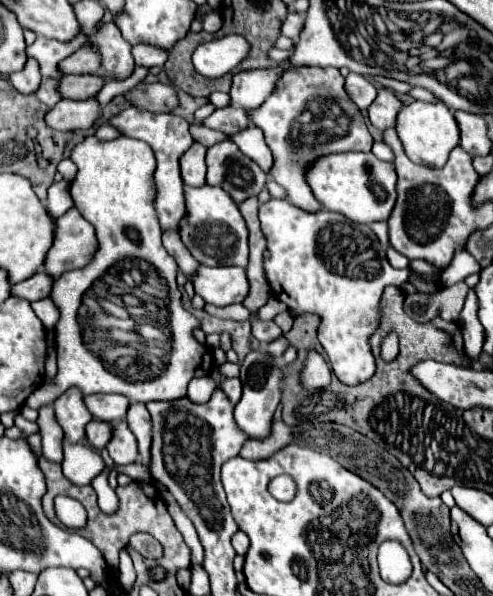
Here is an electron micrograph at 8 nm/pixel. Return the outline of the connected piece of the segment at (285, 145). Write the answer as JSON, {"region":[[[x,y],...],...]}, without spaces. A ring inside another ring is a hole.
{"region":[[[290,67],[270,99],[250,113],[250,119],[264,131],[266,143],[274,153],[272,179],[288,191],[288,201],[304,211],[318,211],[320,207],[304,181],[306,165],[328,153],[372,149],[372,135],[362,113],[346,95],[344,77],[336,68]]]}

